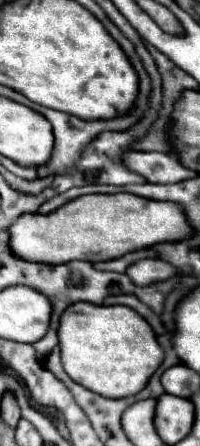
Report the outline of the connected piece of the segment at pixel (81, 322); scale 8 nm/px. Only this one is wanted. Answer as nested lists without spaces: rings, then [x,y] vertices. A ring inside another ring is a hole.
[[[88,301],[72,303],[60,317],[58,347],[62,367],[70,379],[102,397],[128,397],[144,389],[150,375],[162,363],[162,349],[150,325],[124,305],[94,305]]]

